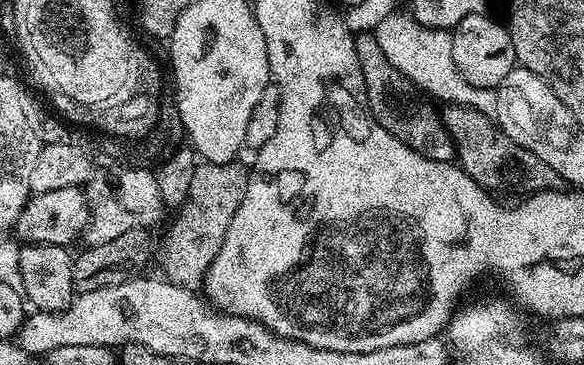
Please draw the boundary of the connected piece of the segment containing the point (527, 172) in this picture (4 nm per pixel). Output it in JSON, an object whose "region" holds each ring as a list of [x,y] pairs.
{"region":[[[456,103],[444,106],[442,110],[442,126],[455,143],[457,165],[477,185],[492,193],[504,191],[505,194],[511,195],[507,197],[526,197],[535,194],[536,191],[564,190],[561,173],[545,165],[545,161],[541,161],[537,153],[529,153],[529,149],[517,145],[517,141],[505,134],[492,116],[477,113],[475,109]]]}

